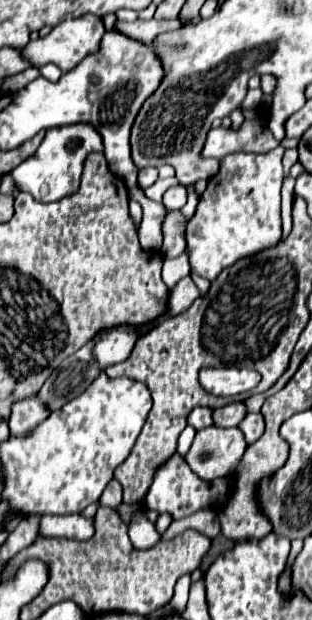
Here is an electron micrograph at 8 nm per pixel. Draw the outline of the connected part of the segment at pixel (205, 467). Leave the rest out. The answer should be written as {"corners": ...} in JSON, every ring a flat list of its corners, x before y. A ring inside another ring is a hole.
{"corners":[[211,425,197,431,195,441,189,453,185,455,185,461,201,479,211,481,227,473,233,473,245,449,247,443,239,429,223,429]]}

